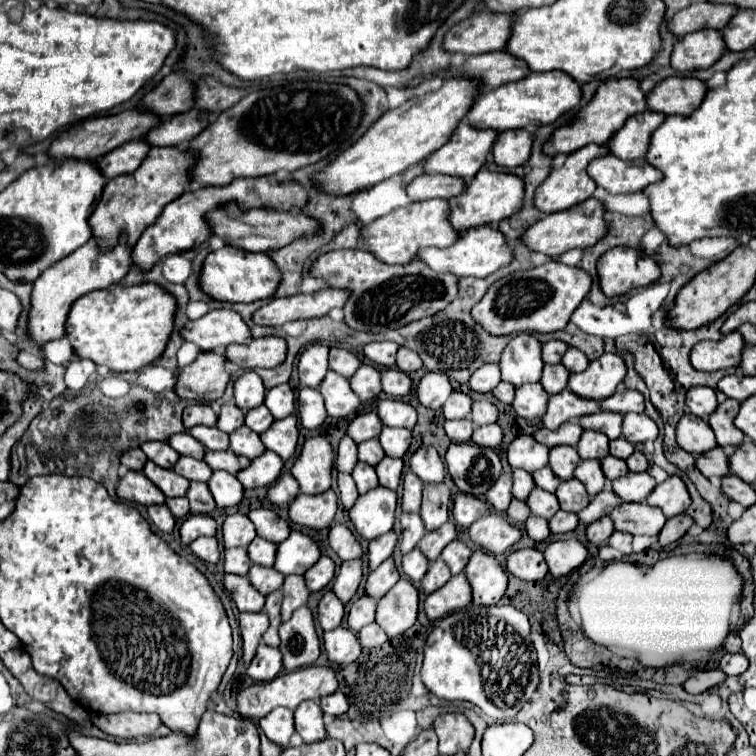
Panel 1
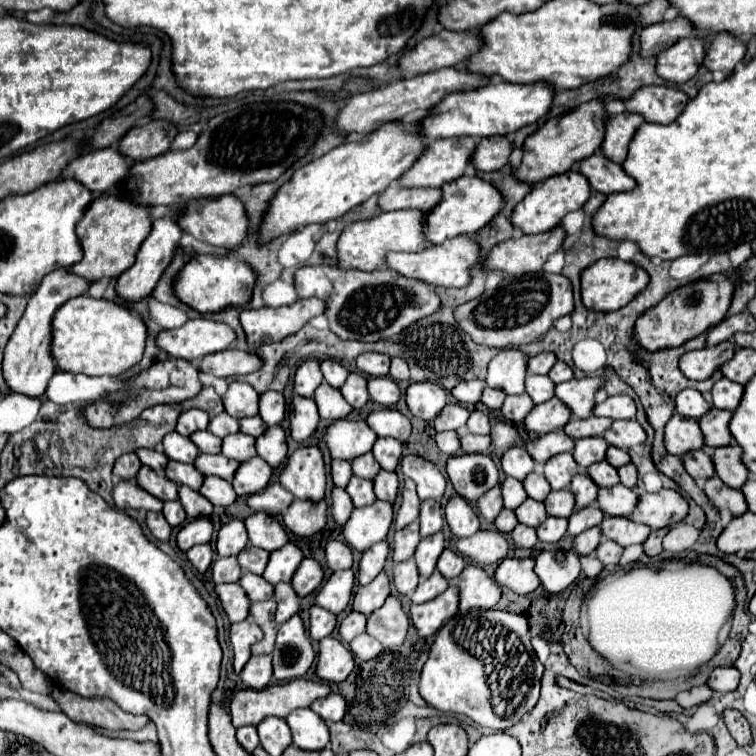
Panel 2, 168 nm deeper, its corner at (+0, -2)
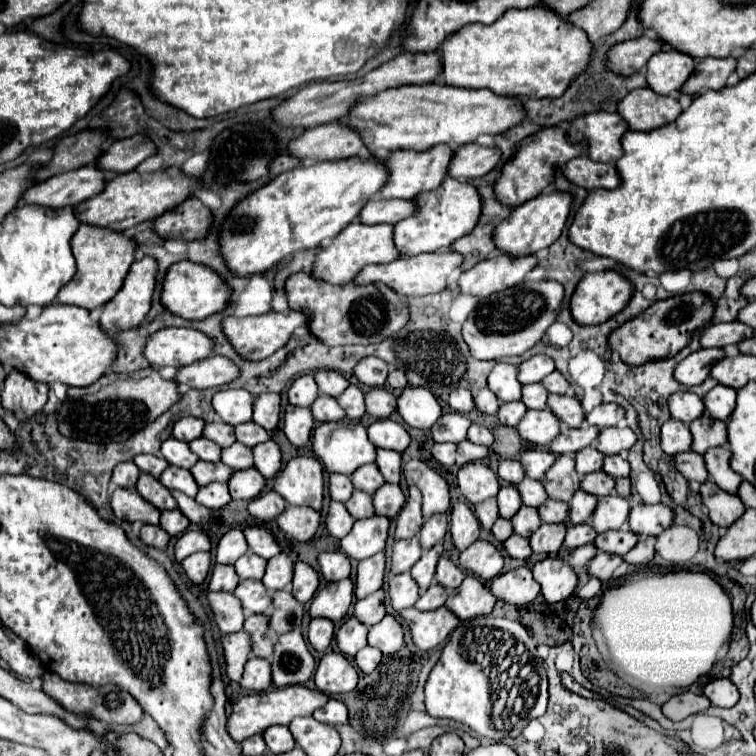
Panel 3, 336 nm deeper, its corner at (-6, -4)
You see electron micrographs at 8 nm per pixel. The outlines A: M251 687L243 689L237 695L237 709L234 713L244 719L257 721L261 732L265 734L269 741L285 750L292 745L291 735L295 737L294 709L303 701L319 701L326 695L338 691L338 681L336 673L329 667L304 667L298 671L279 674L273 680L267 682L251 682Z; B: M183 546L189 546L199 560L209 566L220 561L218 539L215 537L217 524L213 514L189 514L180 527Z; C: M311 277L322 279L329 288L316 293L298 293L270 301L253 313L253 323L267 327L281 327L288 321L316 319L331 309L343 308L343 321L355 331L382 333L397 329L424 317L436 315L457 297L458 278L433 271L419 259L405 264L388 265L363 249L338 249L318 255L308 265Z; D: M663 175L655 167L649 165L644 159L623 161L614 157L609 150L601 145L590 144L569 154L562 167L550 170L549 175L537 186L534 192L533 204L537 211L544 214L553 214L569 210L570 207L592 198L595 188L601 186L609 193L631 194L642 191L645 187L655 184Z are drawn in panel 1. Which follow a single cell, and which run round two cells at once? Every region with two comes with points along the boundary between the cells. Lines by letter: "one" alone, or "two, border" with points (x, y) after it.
A: two, border (293, 711), (284, 706), (277, 706), (257, 721)
B: two, border (214, 536), (201, 535), (187, 545)
C: two, border (329, 288), (340, 288), (348, 294), (343, 307)
D: two, border (609, 154), (596, 156), (586, 166), (586, 173), (598, 185)

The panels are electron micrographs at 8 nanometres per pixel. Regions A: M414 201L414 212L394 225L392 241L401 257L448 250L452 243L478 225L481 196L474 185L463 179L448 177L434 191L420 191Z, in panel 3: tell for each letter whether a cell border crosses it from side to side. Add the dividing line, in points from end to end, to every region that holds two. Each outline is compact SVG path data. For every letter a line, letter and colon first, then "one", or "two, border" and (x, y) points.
A: one

